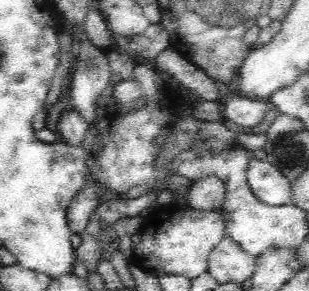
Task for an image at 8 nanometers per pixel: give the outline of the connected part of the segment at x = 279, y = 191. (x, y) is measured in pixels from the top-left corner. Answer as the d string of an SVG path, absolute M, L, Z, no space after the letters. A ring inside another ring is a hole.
M251 157L247 180L253 194L265 204L281 206L292 204L292 186L289 179L267 159Z

